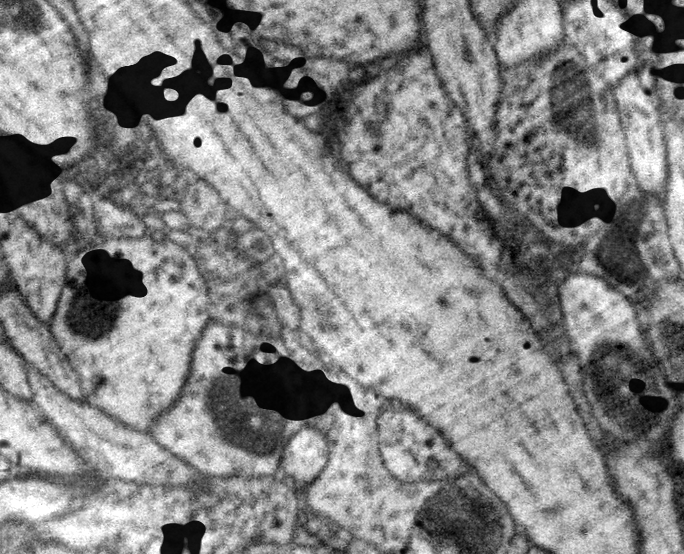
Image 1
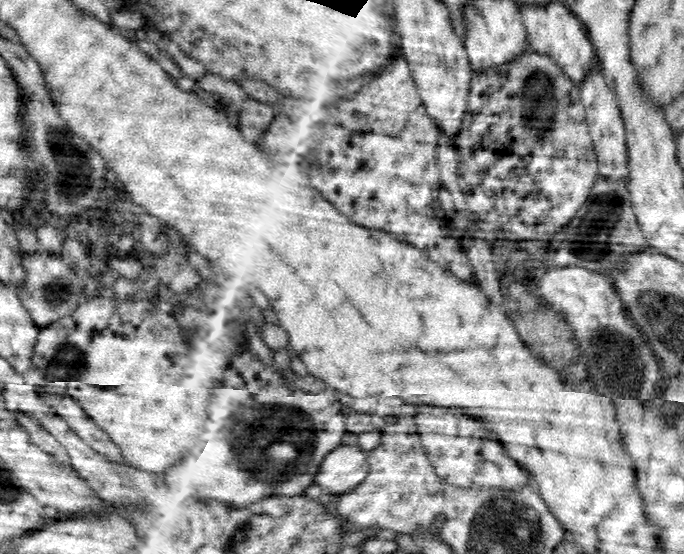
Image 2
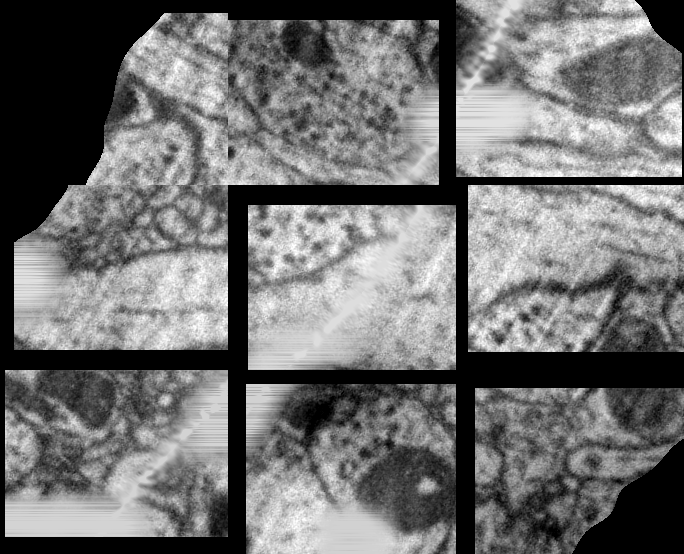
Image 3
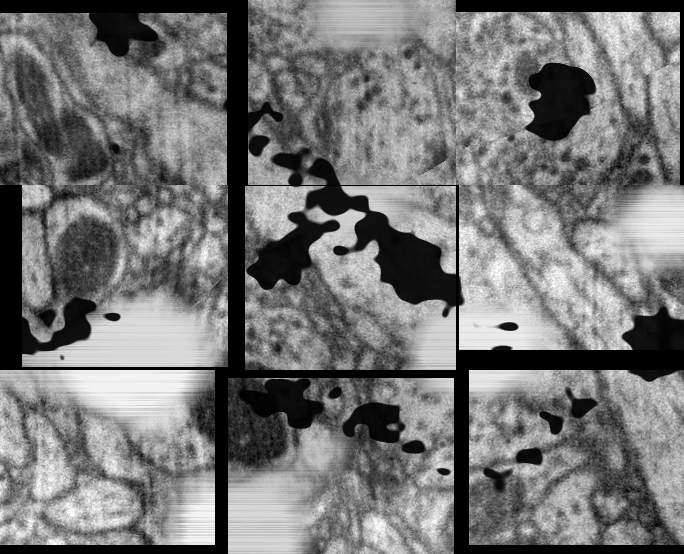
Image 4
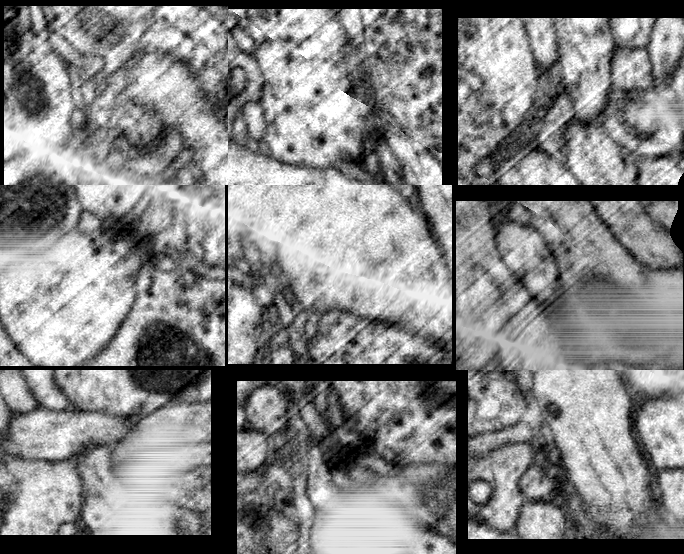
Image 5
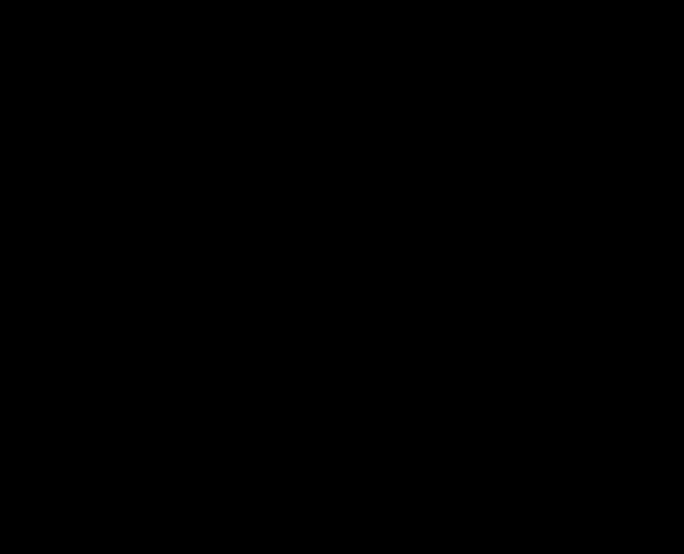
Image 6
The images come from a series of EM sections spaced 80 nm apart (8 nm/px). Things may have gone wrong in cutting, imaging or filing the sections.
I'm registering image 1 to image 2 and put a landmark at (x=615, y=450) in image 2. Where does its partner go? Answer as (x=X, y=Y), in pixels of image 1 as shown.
(x=576, y=447)

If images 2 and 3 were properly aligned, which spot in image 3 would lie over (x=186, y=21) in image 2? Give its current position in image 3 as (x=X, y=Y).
(x=58, y=212)

